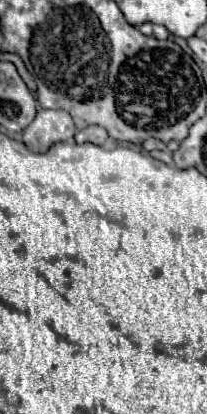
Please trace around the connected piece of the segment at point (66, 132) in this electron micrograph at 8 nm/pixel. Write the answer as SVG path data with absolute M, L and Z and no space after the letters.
M39 110L35 120L23 130L23 144L31 152L47 152L51 144L71 142L75 124L63 110Z

